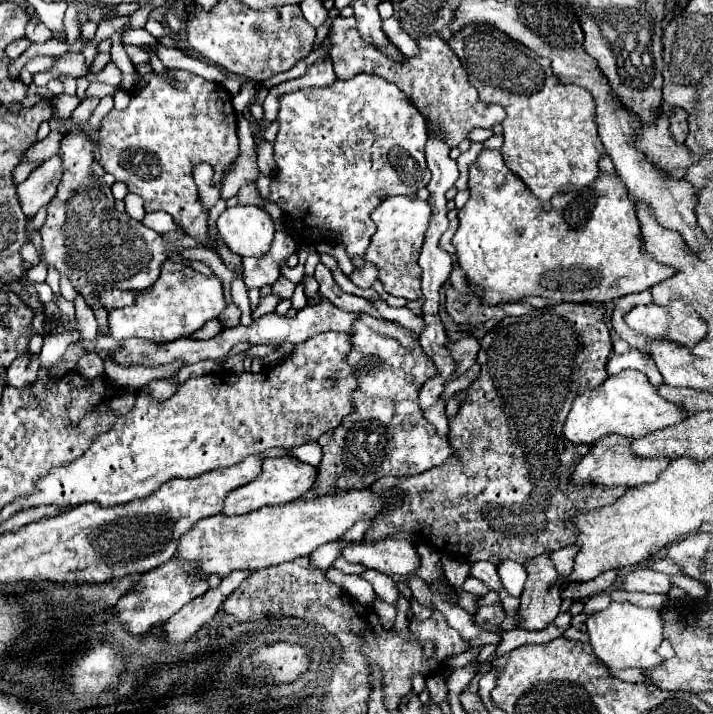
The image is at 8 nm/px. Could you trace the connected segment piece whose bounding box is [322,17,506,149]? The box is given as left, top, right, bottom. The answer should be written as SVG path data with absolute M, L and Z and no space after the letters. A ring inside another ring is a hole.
M336 17L330 35L322 41L322 45L330 43L330 59L334 63L334 73L338 79L352 79L358 73L374 73L380 75L398 89L402 89L414 103L414 107L422 113L422 117L438 131L438 135L446 141L450 149L458 147L458 143L476 127L490 129L496 123L502 123L506 113L500 105L486 105L478 99L476 87L468 81L464 67L456 53L448 47L444 39L438 35L418 37L416 43L420 47L420 53L414 57L404 57L402 61L396 61L394 57L388 57L382 49L376 49L376 45L368 45L358 35L354 17Z

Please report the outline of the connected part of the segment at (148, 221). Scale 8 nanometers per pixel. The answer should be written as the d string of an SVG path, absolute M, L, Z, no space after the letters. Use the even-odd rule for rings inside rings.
M164 211L146 213L141 222L146 225L146 227L160 234L168 231L178 231L182 233L182 229L174 223L171 215Z

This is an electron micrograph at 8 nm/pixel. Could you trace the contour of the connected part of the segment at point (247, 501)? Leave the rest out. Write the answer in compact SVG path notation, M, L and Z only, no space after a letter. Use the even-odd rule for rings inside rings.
M294 457L266 459L262 473L254 481L250 481L248 485L242 485L242 487L234 489L232 493L228 493L228 497L224 499L222 515L244 515L244 513L252 513L252 511L266 507L266 505L286 505L290 501L296 501L298 497L302 497L312 487L316 473L318 473L316 467L306 465Z

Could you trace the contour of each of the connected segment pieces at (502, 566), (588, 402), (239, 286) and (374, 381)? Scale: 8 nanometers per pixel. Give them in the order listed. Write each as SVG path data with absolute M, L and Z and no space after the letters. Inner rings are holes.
M505 560L497 566L504 588L513 597L520 597L528 574L525 567L513 560Z
M624 369L618 375L608 377L600 387L588 389L574 399L564 423L564 437L574 445L592 445L600 437L612 433L636 439L644 437L648 431L676 425L684 417L686 413L678 405L662 399L656 393L656 387L650 385L644 373L636 369Z
M235 278L231 284L232 301L242 311L240 324L249 326L252 323L250 299L248 289L245 286L242 278Z
M362 313L352 325L352 349L348 363L358 377L358 387L352 393L354 411L344 417L342 425L318 437L322 447L322 463L318 479L312 487L316 495L332 491L368 489L382 477L412 477L436 465L442 465L452 447L448 439L436 435L418 405L418 393L426 379L436 375L432 359L422 351L410 331L368 313Z

